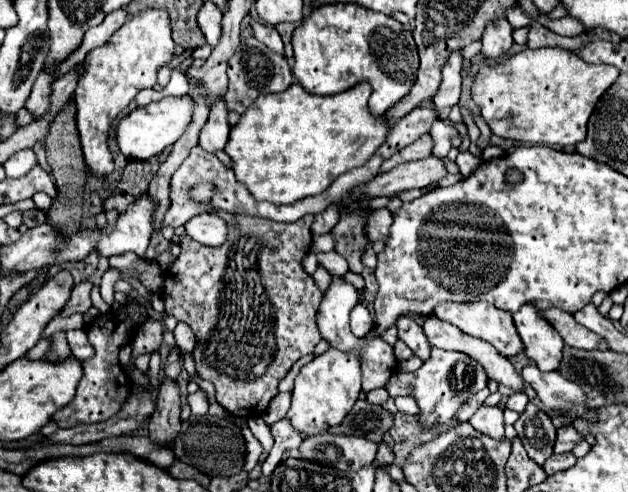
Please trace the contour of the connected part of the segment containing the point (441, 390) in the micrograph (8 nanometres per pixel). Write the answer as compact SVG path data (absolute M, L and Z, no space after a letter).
M433 348L431 356L423 366L415 372L395 372L387 384L389 396L413 396L419 406L419 424L421 428L443 426L455 422L455 414L465 404L469 396L483 390L487 386L487 374L479 362L471 360L467 354L447 352Z

